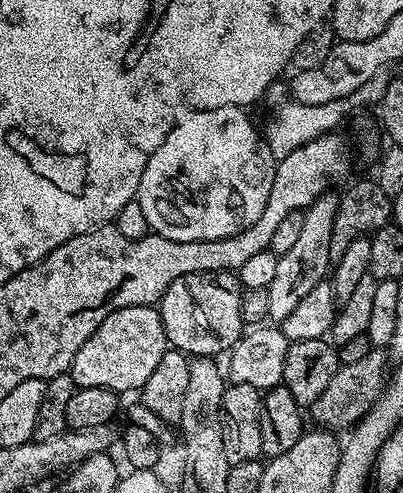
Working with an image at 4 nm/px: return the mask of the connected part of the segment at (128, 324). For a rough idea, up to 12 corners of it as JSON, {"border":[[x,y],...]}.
{"border":[[154,306],[112,312],[68,371],[75,387],[141,391],[168,349]]}

